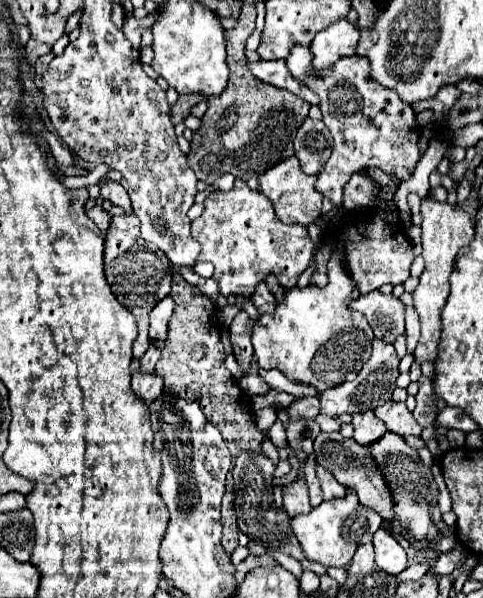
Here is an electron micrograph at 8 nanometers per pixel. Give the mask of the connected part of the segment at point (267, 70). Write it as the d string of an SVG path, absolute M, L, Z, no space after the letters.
M257 61L257 63L249 63L249 69L263 83L283 87L285 91L291 91L293 95L299 95L307 103L315 103L315 105L319 103L317 95L307 85L293 79L293 75L289 73L285 61Z

